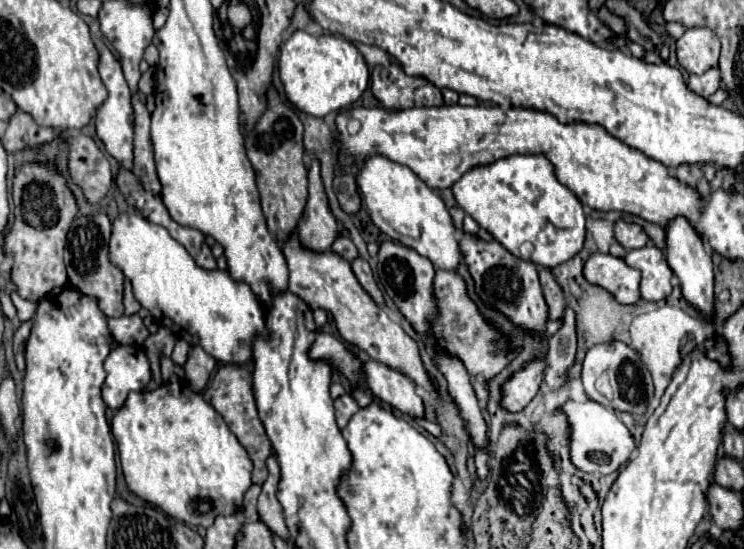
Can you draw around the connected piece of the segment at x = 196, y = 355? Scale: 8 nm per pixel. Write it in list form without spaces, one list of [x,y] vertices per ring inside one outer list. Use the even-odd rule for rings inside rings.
[[[193,346],[183,370],[185,370],[189,388],[193,392],[203,392],[211,378],[211,372],[215,370],[215,358],[211,354],[207,354],[203,348]]]

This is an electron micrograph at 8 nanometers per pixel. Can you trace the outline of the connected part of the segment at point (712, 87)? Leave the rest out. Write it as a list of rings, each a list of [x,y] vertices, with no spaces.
[[[711,68],[707,70],[705,74],[697,76],[697,74],[691,74],[689,76],[689,84],[687,84],[695,94],[703,96],[703,98],[709,98],[713,92],[717,92],[717,88],[721,86],[721,76],[719,76],[719,68]]]

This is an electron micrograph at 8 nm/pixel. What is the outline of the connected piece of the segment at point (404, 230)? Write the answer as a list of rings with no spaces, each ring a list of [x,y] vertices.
[[[375,156],[359,166],[357,186],[373,224],[381,232],[403,246],[417,250],[421,256],[427,256],[435,268],[457,270],[463,254],[459,242],[455,240],[455,224],[451,214],[447,212],[443,200],[431,188],[427,188],[419,176],[415,176],[407,166],[395,164],[383,156]]]

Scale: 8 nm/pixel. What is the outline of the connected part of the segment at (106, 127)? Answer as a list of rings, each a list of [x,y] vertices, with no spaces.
[[[95,40],[97,50],[101,54],[99,60],[99,74],[103,78],[103,84],[109,92],[107,100],[99,106],[97,110],[97,118],[95,118],[95,126],[97,126],[97,136],[101,138],[101,142],[105,144],[105,150],[127,170],[133,168],[133,104],[131,104],[131,90],[127,86],[127,80],[123,78],[123,70],[119,60],[111,54],[111,50],[101,42]]]

